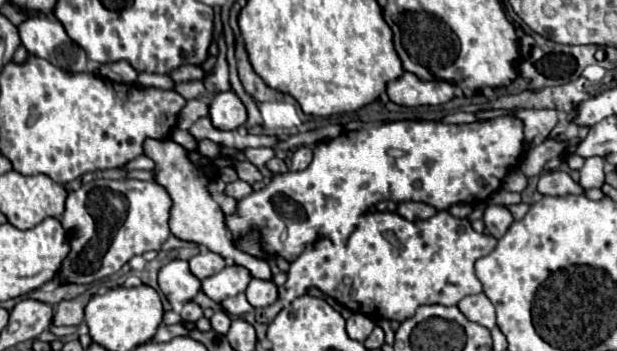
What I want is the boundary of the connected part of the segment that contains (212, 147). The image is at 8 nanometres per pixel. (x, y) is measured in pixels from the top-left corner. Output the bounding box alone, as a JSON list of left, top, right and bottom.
[197,140,221,160]

